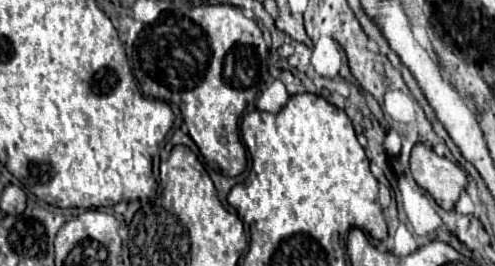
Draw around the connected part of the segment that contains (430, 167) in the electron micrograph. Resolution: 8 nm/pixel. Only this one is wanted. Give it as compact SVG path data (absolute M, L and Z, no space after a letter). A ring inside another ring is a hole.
M416 144L410 156L410 172L420 188L424 188L438 206L452 210L466 190L466 172L448 158L436 156L436 152L426 144Z

